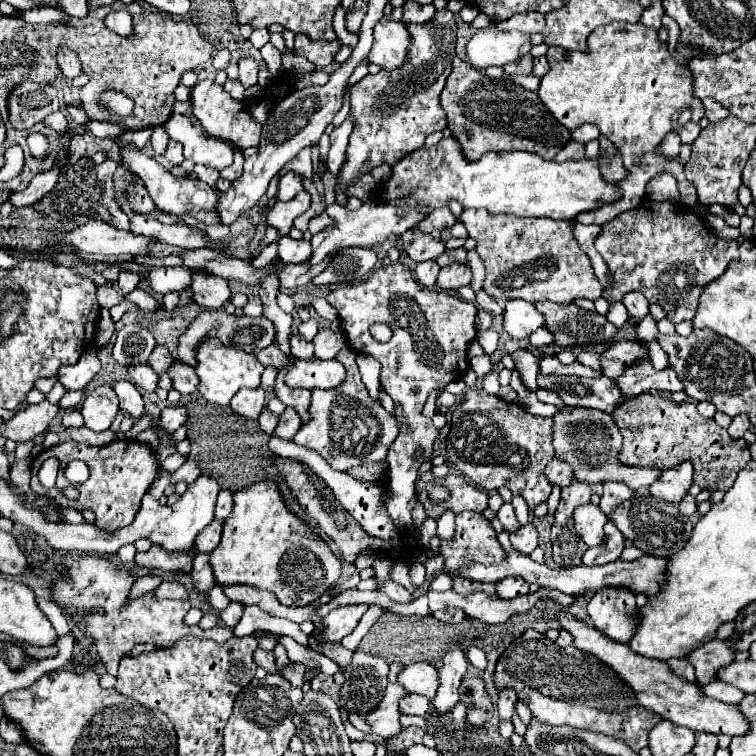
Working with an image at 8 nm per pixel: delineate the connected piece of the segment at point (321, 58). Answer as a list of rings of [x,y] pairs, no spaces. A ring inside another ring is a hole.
[[[302,33],[296,35],[294,45],[296,45],[296,55],[306,55],[306,59],[314,65],[326,66],[334,61],[336,53],[342,47],[342,41],[338,37],[334,41],[310,41],[310,37]]]

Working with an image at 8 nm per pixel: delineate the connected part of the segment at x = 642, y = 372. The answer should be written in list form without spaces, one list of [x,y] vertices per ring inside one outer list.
[[[636,361],[632,367],[628,367],[622,377],[616,379],[620,391],[628,397],[636,397],[638,393],[644,393],[648,389],[658,389],[658,391],[684,391],[682,381],[678,381],[678,375],[674,369],[666,367],[662,371],[656,371],[650,363],[646,361]]]

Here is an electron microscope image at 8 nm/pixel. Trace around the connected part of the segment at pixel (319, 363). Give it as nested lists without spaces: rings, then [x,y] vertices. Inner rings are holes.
[[[296,359],[294,365],[290,365],[290,371],[286,375],[286,385],[292,389],[334,389],[346,381],[346,369],[336,359],[322,361],[322,359],[310,359],[300,361]]]

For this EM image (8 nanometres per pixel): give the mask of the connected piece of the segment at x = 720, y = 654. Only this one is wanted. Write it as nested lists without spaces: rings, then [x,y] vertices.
[[[718,639],[710,641],[686,655],[686,661],[690,661],[690,665],[694,665],[696,681],[700,685],[714,681],[716,671],[720,667],[732,663],[732,659],[734,659],[734,647],[728,647],[724,641],[718,641]]]

